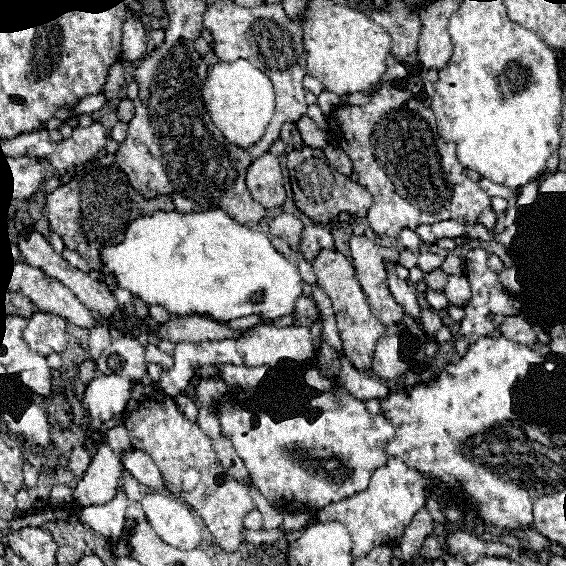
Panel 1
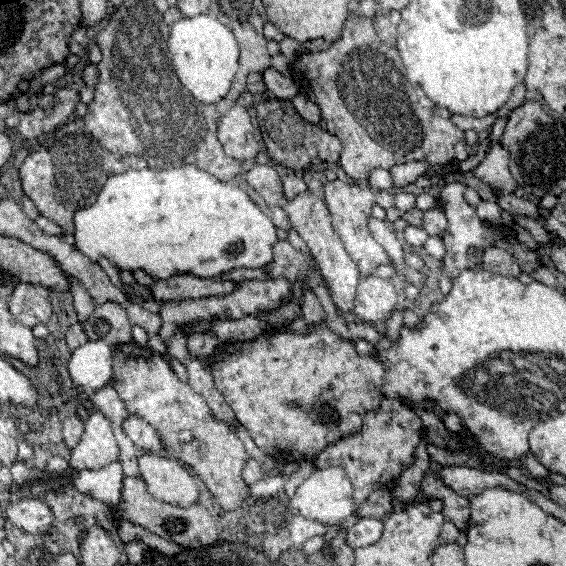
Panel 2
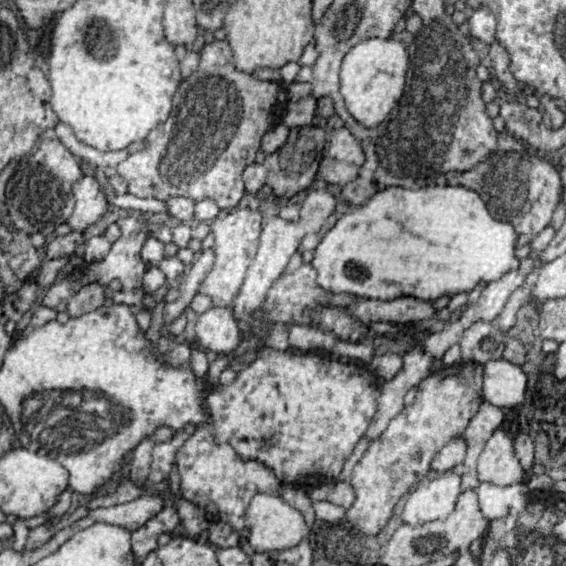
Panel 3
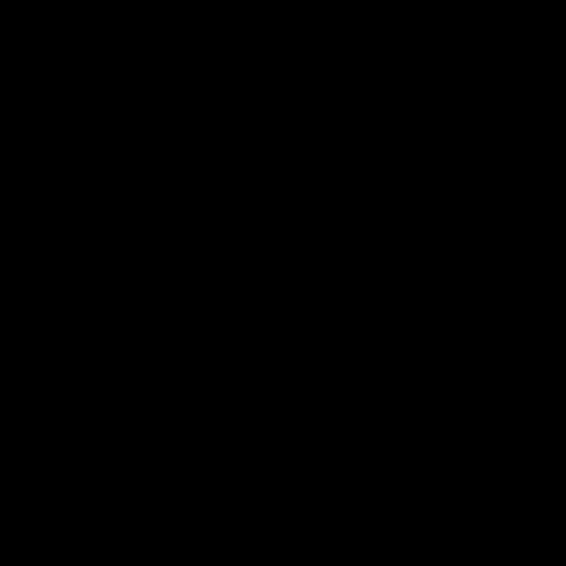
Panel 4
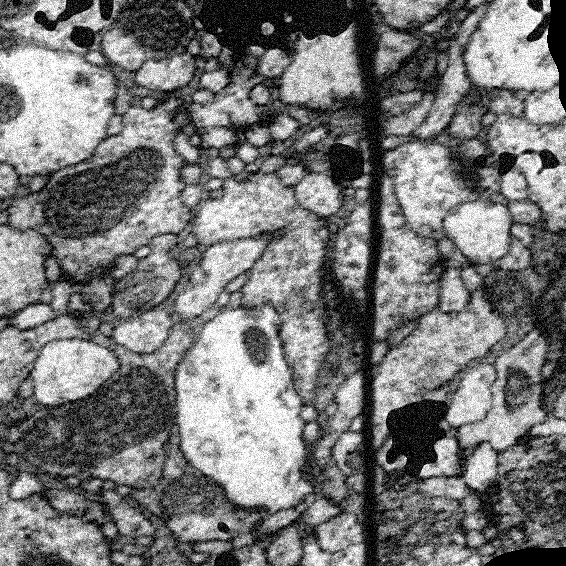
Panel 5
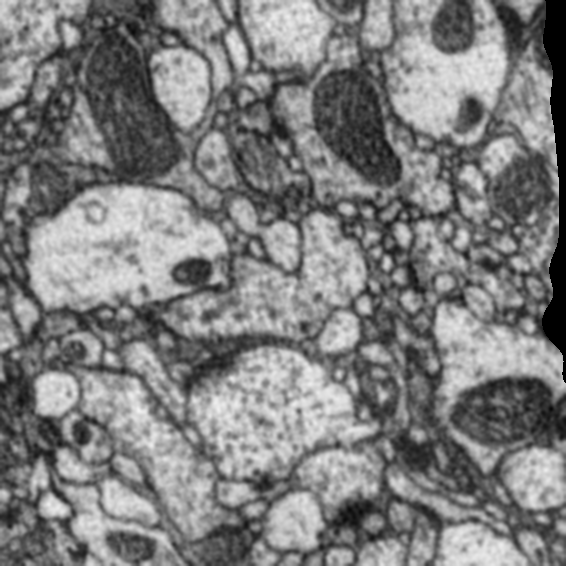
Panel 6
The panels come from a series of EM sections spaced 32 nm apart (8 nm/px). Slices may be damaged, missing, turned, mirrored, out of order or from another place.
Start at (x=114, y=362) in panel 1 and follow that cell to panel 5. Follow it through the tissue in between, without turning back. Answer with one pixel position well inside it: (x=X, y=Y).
(x=352, y=455)

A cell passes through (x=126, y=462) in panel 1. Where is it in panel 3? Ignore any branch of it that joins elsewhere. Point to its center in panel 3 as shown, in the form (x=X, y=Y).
(x=452, y=453)

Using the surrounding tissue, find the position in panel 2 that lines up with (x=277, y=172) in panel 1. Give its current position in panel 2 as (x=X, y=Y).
(x=247, y=124)

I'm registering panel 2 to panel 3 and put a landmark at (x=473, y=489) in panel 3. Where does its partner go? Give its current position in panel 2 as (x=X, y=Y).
(x=124, y=471)

